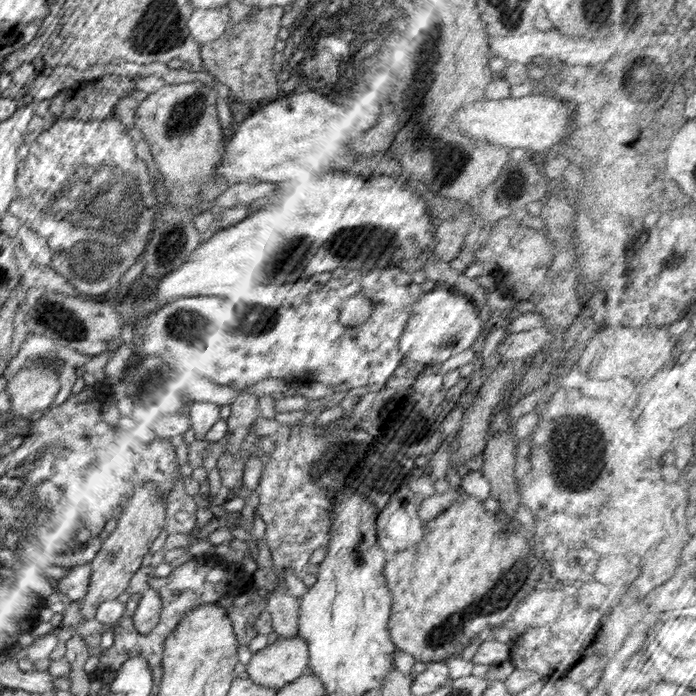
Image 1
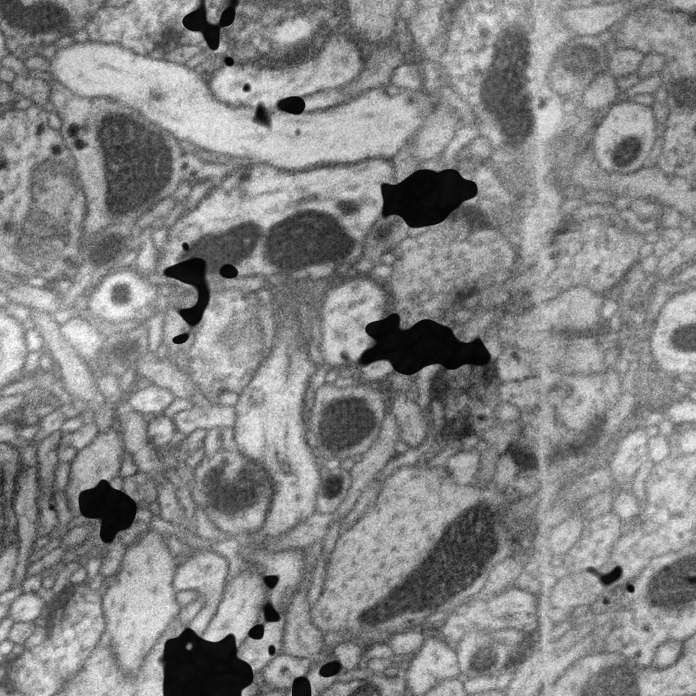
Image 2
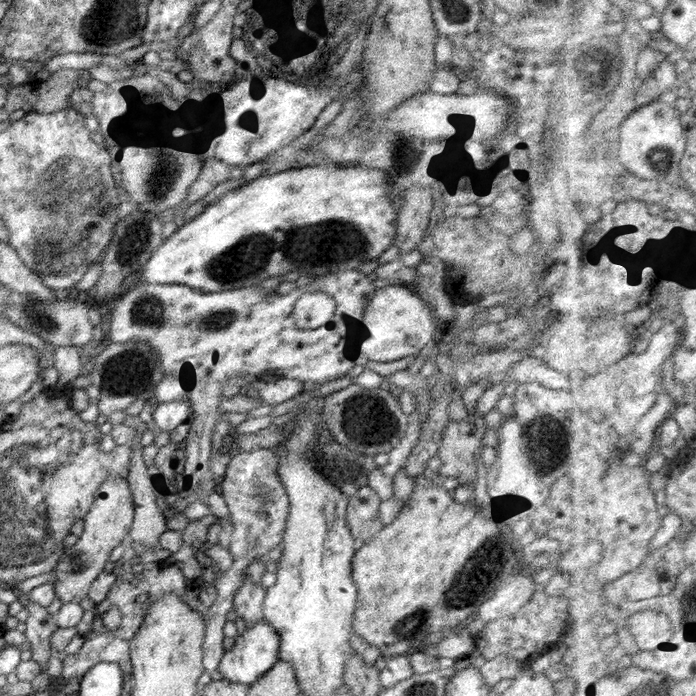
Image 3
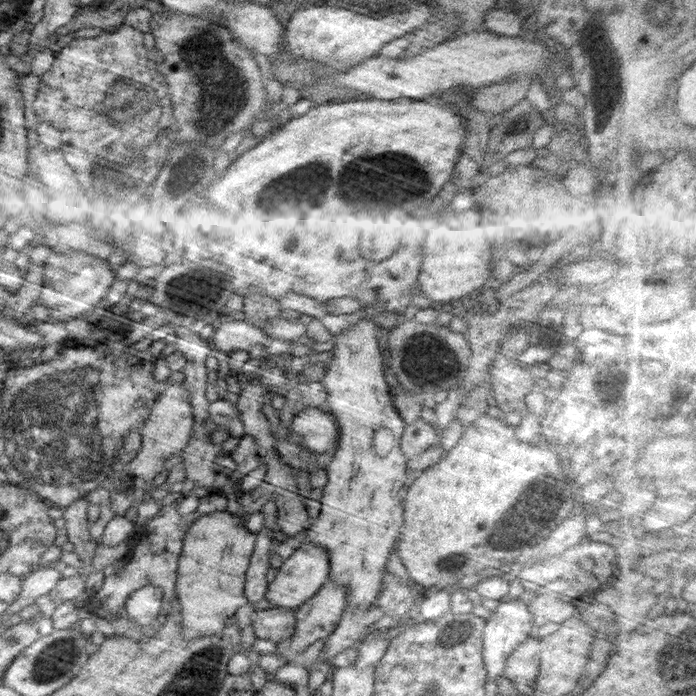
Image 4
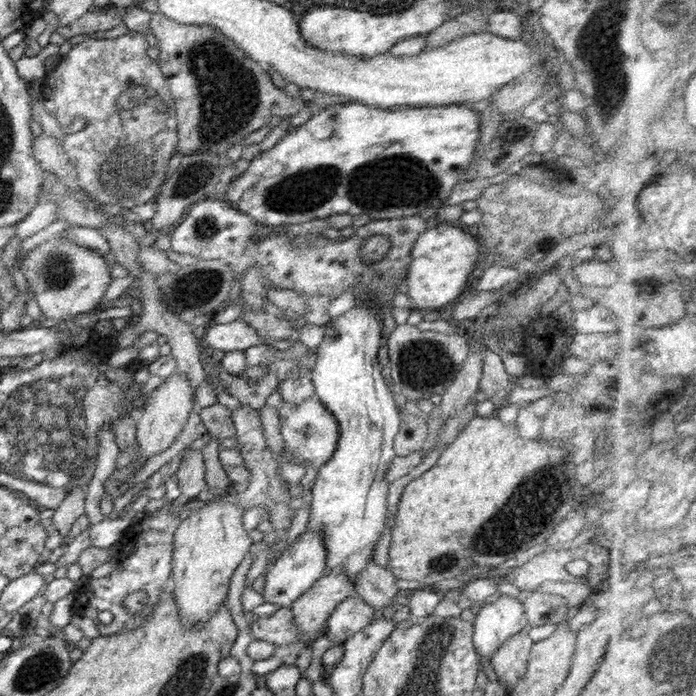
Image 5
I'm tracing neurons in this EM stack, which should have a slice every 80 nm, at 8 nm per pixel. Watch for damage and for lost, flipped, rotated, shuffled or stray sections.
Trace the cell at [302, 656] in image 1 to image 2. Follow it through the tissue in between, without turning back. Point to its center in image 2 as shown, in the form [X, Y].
[242, 604]

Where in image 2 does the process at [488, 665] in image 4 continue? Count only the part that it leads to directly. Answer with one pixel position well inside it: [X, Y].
[435, 663]

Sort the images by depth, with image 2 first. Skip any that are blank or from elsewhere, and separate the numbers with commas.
2, 5, 4, 3, 1

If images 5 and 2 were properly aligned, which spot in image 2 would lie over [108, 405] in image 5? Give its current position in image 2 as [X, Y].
[29, 478]

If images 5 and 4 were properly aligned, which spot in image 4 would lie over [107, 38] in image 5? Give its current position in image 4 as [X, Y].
[101, 35]

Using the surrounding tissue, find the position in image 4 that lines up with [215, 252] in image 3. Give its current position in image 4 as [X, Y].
[268, 182]

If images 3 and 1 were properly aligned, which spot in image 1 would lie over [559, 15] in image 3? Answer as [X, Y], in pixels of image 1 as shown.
[611, 23]

